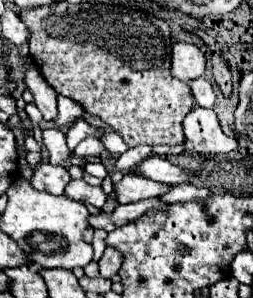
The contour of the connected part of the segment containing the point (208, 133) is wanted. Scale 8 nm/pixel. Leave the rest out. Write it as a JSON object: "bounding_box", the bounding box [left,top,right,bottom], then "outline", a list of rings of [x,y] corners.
{"bounding_box":[183,108,237,154],"outline":[[[195,108],[183,120],[187,148],[197,154],[227,154],[237,148],[237,140],[227,136],[213,110]]]}

